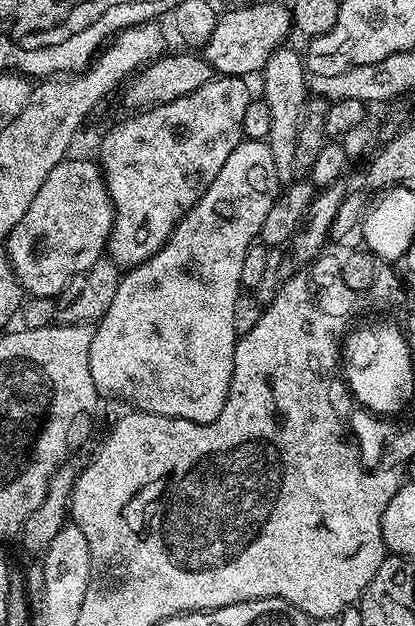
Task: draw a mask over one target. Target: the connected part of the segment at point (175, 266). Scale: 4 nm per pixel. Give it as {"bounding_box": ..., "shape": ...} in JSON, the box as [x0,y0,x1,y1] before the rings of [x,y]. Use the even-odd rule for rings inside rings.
{"bounding_box":[89,139,280,425],"shape":[[[243,139],[165,246],[150,261],[132,266],[122,276],[111,307],[96,322],[89,348],[91,380],[102,398],[114,397],[143,413],[187,419],[200,425],[211,423],[223,411],[239,336],[235,331],[235,299],[243,292],[243,259],[260,238],[263,219],[271,211],[280,185],[268,140]]]}

